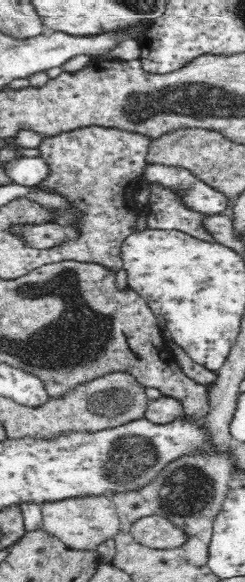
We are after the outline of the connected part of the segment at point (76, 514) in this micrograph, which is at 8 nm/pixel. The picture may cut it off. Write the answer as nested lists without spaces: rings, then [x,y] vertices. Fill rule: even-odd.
[[[87,496],[44,503],[40,510],[41,528],[73,550],[96,550],[101,543],[115,536],[120,527],[116,505],[109,496]]]

